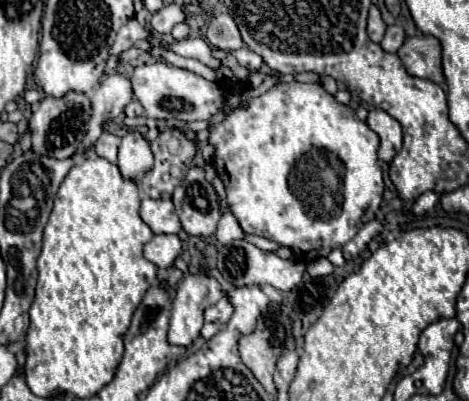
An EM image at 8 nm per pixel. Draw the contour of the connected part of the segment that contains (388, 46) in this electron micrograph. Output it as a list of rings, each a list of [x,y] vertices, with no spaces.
[[[397,24],[389,26],[387,32],[385,32],[385,38],[381,40],[381,48],[385,52],[397,52],[401,48],[401,44],[405,42],[405,30]]]

